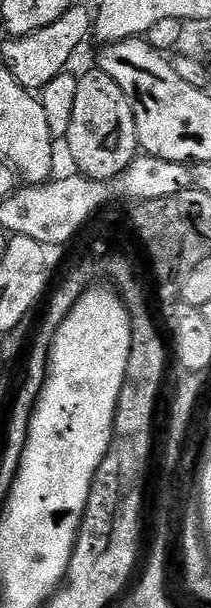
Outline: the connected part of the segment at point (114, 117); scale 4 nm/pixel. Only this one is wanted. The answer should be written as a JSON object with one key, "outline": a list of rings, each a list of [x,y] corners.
{"outline":[[[91,67],[87,74],[79,77],[73,120],[69,122],[65,144],[71,152],[72,159],[75,160],[76,167],[79,168],[76,170],[93,181],[109,181],[113,177],[118,177],[130,167],[140,152],[139,136],[133,119],[133,107],[129,99],[125,99],[125,91],[121,91],[121,87],[117,87],[117,83],[113,83],[113,79],[109,79],[109,75],[105,75],[105,71],[97,67]]]}

